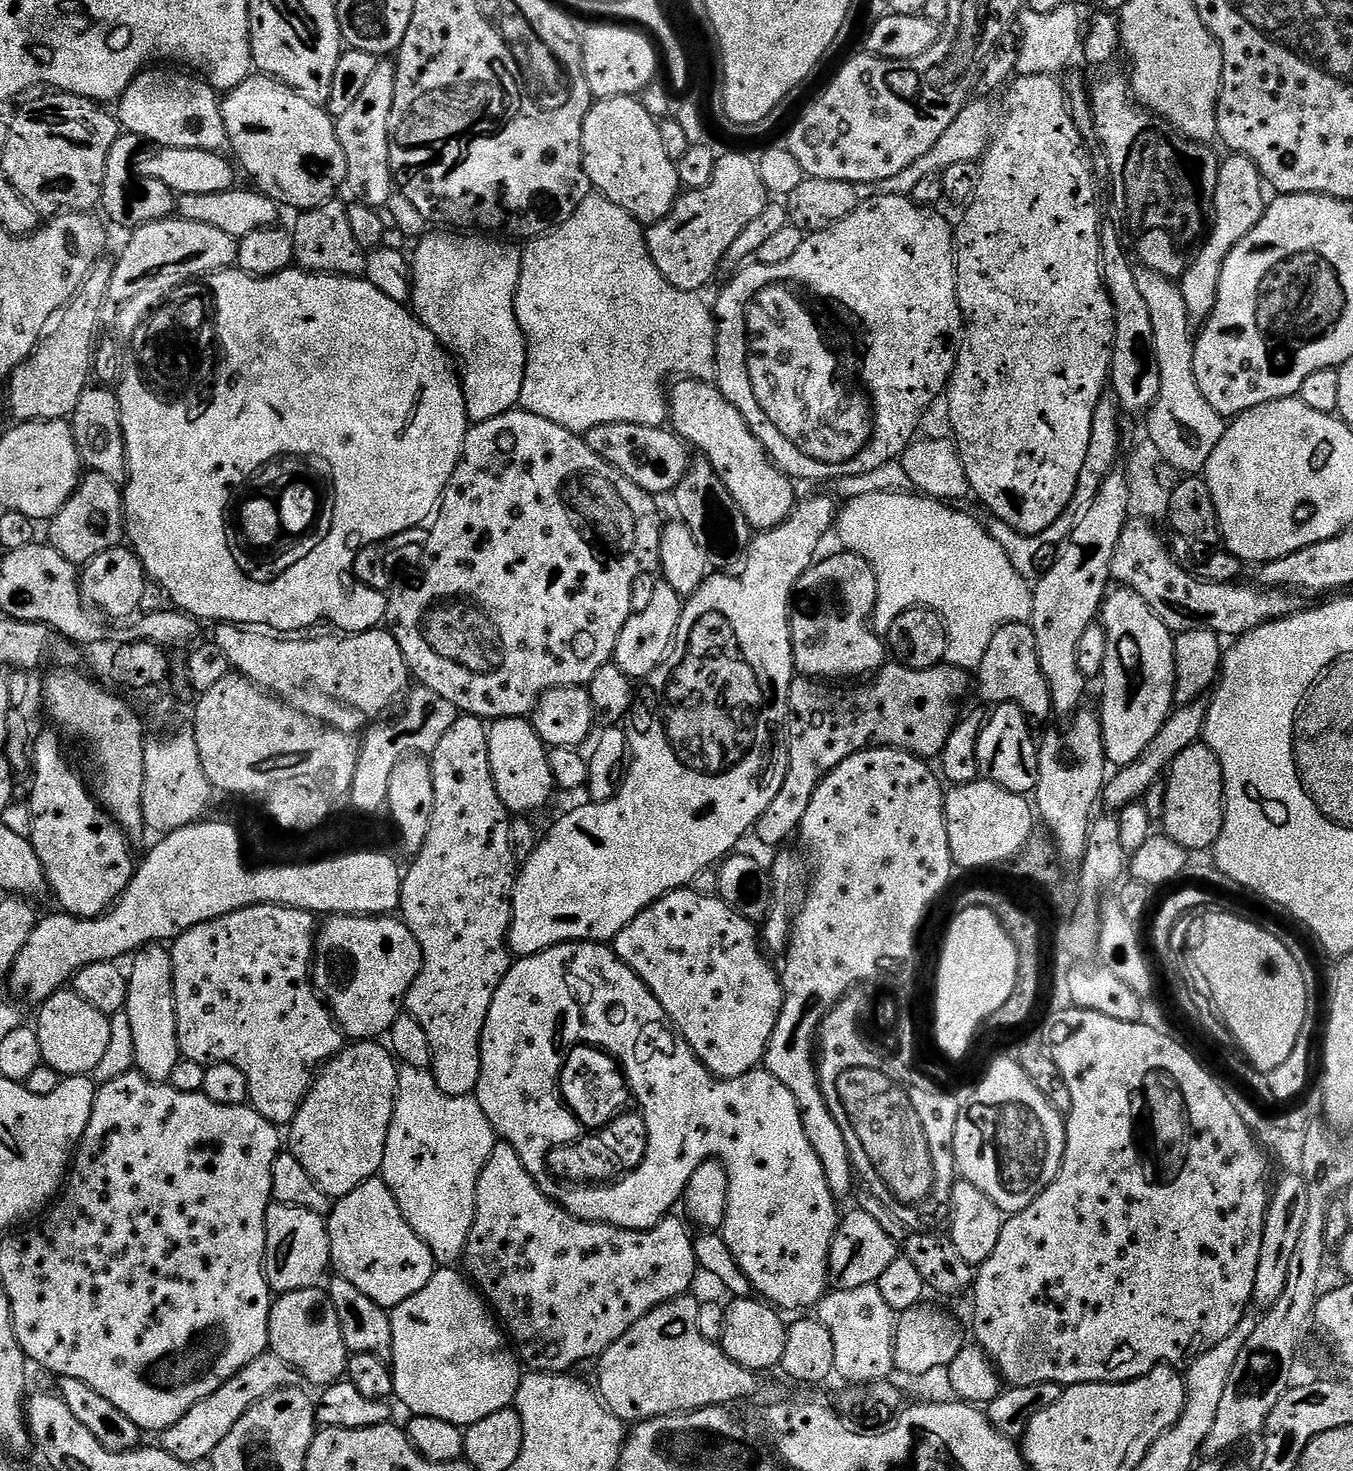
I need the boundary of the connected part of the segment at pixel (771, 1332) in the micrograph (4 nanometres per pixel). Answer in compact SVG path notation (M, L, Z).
M736 1298L731 1303L724 1309L722 1338L718 1341L720 1347L730 1359L738 1362L738 1366L751 1372L765 1374L771 1368L779 1369L788 1333L788 1324L783 1320L785 1317L760 1298Z

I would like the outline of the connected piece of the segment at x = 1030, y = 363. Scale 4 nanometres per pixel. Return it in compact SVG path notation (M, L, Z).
M1017 75L1015 79L1007 85L1003 96L1005 116L1004 121L1000 124L1000 133L998 133L997 136L995 133L995 135L991 137L988 151L984 153L982 159L979 161L980 177L978 178L978 186L974 190L972 199L968 201L966 207L963 209L963 212L965 212L964 217L960 220L960 225L957 223L954 228L954 247L956 250L956 301L960 304L960 311L964 313L964 331L956 353L956 368L952 372L952 379L949 380L946 389L946 400L948 396L948 420L952 423L953 434L956 435L952 436L954 437L956 451L959 452L961 458L961 464L965 468L971 495L976 495L977 498L992 511L991 515L997 520L1006 522L1006 526L1010 526L1013 532L1020 532L1023 536L1030 537L1042 534L1042 530L1054 526L1054 522L1058 522L1058 518L1066 510L1068 503L1076 496L1078 476L1082 471L1082 466L1086 462L1087 451L1090 450L1095 408L1098 406L1101 397L1105 395L1106 385L1110 380L1112 370L1112 339L1116 336L1116 319L1114 318L1114 310L1112 309L1112 299L1108 297L1108 290L1104 286L1104 275L1100 269L1100 229L1102 227L1102 219L1100 220L1100 208L1096 205L1096 184L1092 181L1092 156L1088 153L1087 146L1084 145L1087 144L1086 137L1074 126L1074 118L1068 109L1068 95L1064 93L1063 83L1061 83L1055 75Z

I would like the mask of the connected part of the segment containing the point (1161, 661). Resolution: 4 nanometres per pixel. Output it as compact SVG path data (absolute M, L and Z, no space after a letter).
M1123 586L1105 596L1098 620L1106 634L1104 689L1098 707L1104 758L1109 765L1123 766L1134 762L1154 742L1158 730L1174 711L1176 641L1172 629L1156 617L1148 603Z

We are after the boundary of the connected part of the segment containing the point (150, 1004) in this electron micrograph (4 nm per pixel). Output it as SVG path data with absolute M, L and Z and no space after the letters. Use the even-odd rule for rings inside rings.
M153 942L131 957L132 969L127 969L128 997L124 1003L124 1011L128 1014L130 1022L130 1034L134 1034L134 1058L136 1059L135 1071L141 1072L147 1080L155 1084L163 1084L171 1081L174 1074L174 1066L182 1059L178 1046L178 1034L176 1033L176 1007L174 1006L174 986L172 975L172 953L163 943Z

